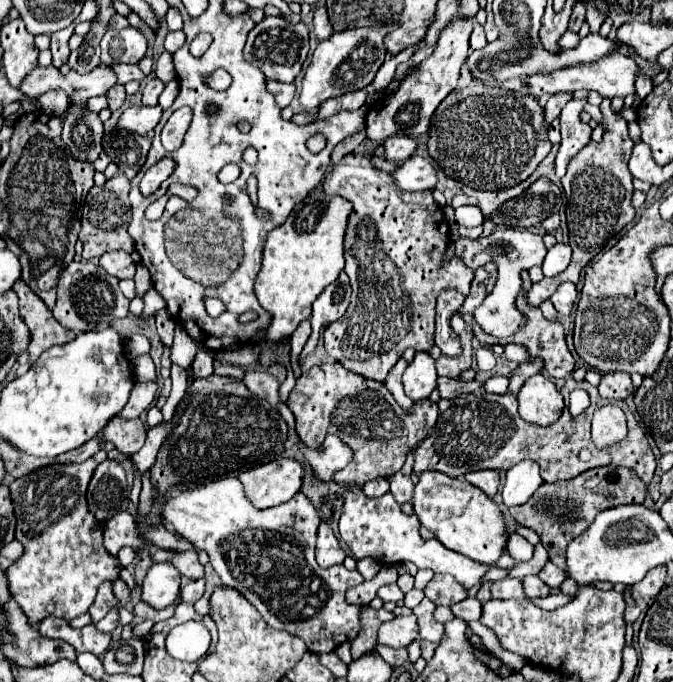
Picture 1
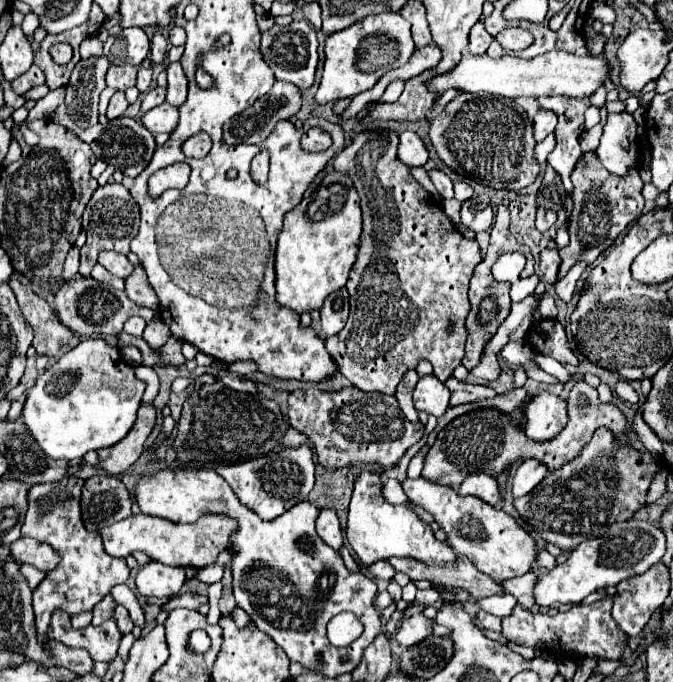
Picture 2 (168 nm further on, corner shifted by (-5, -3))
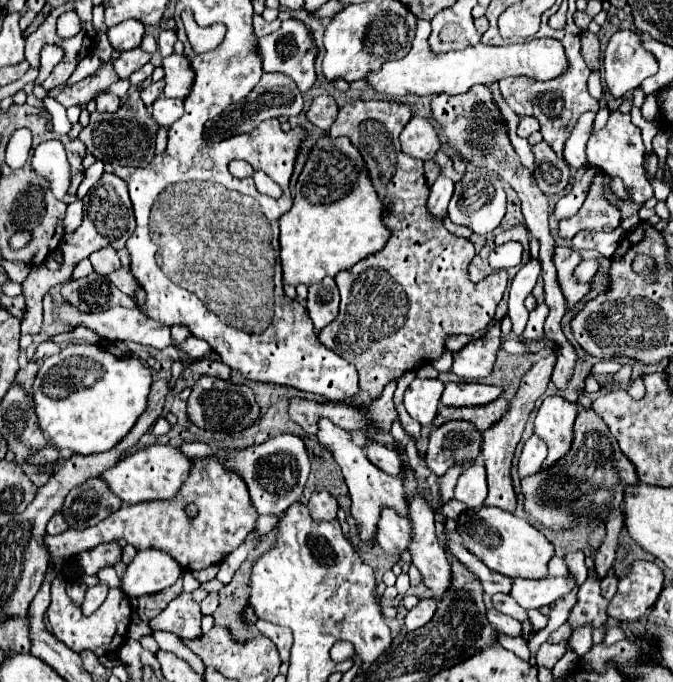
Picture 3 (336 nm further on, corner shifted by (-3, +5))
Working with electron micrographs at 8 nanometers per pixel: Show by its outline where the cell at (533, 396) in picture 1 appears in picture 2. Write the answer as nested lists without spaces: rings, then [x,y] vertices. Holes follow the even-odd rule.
[[[538,392],[524,402],[524,426],[528,438],[550,440],[566,426],[566,422],[566,402],[552,392]]]

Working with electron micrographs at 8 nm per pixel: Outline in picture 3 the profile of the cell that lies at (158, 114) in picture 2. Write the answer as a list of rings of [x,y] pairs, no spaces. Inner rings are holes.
[[[160,96],[152,104],[152,116],[160,126],[172,126],[184,112],[184,102],[182,100],[170,100]]]

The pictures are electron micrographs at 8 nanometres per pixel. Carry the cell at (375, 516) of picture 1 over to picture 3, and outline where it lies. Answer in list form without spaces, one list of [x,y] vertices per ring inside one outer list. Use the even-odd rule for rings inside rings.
[[[322,418],[318,420],[318,434],[316,434],[318,442],[322,448],[326,448],[332,456],[334,462],[340,466],[344,480],[348,484],[350,490],[350,498],[352,498],[352,516],[360,526],[360,536],[362,540],[372,540],[374,532],[376,532],[376,524],[380,518],[380,510],[382,506],[394,508],[400,516],[408,516],[408,502],[404,496],[404,486],[396,476],[390,476],[386,472],[382,472],[380,468],[376,468],[364,454],[364,450],[360,446],[356,446],[352,442],[352,432],[346,432],[342,428],[338,428],[336,424],[332,424],[330,420]]]

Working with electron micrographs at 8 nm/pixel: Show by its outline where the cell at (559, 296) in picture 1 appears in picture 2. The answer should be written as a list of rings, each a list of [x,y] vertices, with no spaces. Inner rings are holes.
[[[584,262],[574,264],[574,268],[572,268],[560,282],[554,284],[554,292],[556,292],[558,300],[562,300],[564,304],[568,304],[568,302],[572,300],[572,296],[574,296],[574,292],[576,292],[576,282],[578,282],[580,274],[584,272],[584,266],[586,266]]]

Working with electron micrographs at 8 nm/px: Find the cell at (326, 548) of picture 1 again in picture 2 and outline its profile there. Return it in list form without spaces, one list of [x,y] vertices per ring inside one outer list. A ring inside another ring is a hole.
[[[322,510],[318,520],[316,520],[316,532],[318,536],[336,552],[340,552],[344,540],[342,540],[342,532],[340,532],[340,522],[334,510]]]

